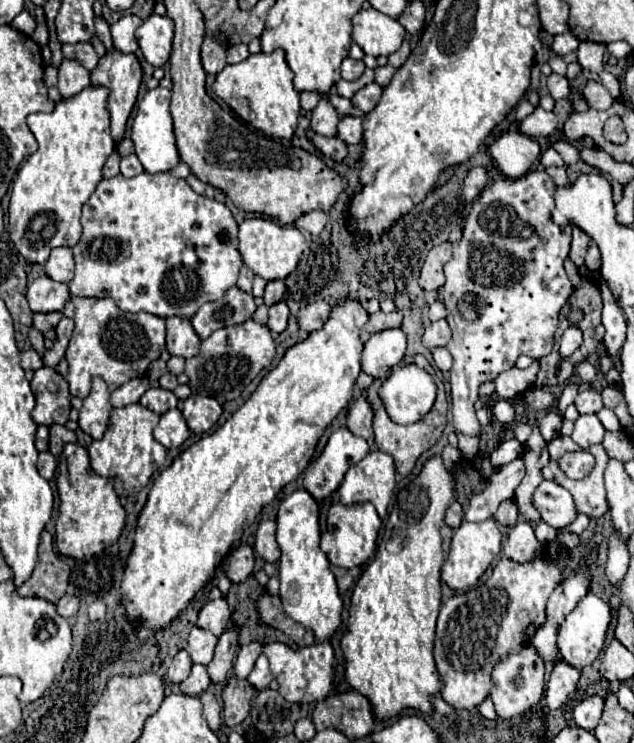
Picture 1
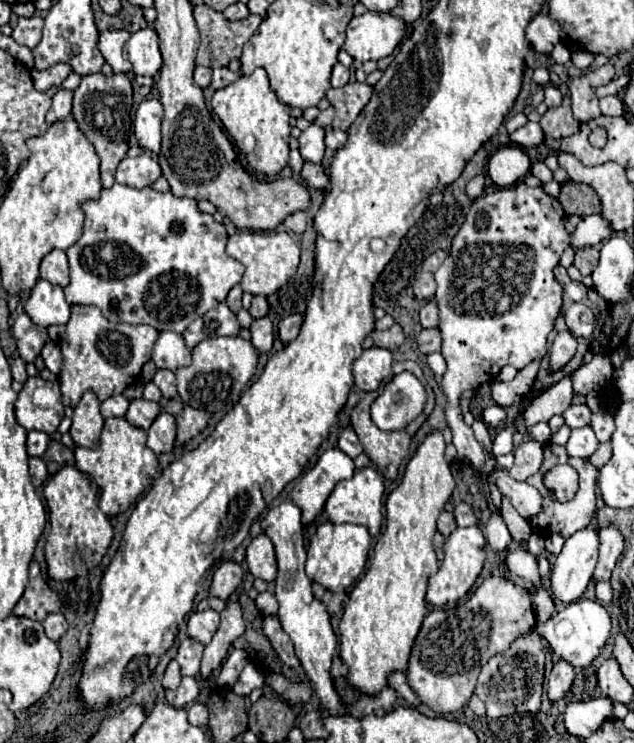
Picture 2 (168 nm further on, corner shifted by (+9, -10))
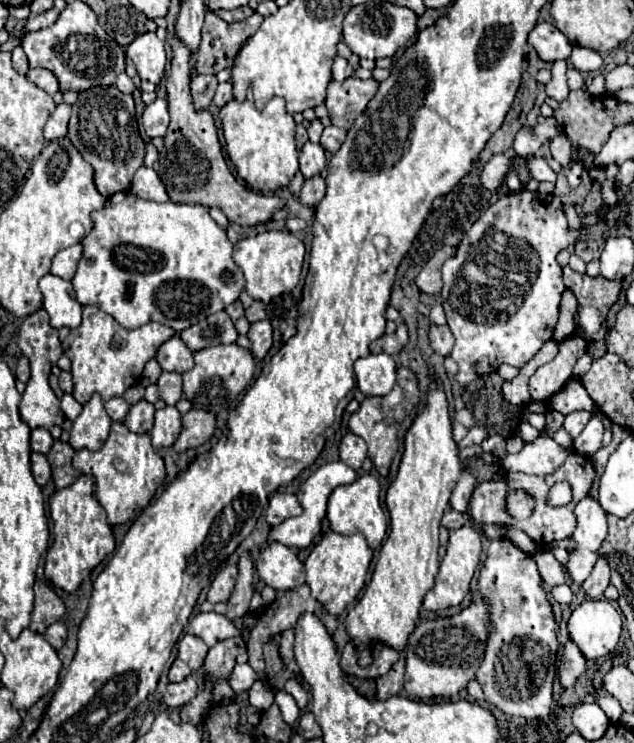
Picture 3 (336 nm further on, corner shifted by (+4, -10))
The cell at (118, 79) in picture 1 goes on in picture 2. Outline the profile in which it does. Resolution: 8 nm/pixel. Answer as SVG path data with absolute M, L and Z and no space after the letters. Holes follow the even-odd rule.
M103 73L85 75L75 89L73 97L73 117L77 119L81 131L95 145L97 155L101 157L101 183L103 187L111 187L115 183L115 169L119 161L125 157L129 145L127 137L131 131L131 81L125 73L113 73L111 77Z

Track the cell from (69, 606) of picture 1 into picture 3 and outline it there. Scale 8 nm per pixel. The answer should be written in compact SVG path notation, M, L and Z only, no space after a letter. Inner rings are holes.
M54 623L54 625L50 625L50 627L46 629L44 639L46 639L54 649L60 649L60 647L64 645L64 641L66 641L66 627L64 627L64 623Z

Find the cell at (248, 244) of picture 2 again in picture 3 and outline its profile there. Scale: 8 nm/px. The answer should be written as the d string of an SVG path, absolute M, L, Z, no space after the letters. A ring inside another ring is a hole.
M266 231L256 237L240 239L234 245L234 261L244 273L248 295L268 303L270 299L292 291L298 285L304 263L304 243L290 231Z

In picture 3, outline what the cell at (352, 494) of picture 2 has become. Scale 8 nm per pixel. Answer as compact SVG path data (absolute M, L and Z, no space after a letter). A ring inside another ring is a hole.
M362 475L350 485L336 487L332 491L332 495L328 497L328 509L326 509L330 529L334 533L340 533L340 535L362 533L372 551L380 549L380 545L382 545L382 541L386 537L388 521L386 521L386 515L384 515L384 511L380 507L380 497L378 495L380 495L380 485L372 475Z

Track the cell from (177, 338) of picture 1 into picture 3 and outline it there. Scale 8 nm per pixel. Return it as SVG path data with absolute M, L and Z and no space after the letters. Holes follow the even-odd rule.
M178 335L160 345L160 349L156 351L156 361L164 371L176 373L186 373L190 371L190 367L194 367L192 351L184 345L184 341Z

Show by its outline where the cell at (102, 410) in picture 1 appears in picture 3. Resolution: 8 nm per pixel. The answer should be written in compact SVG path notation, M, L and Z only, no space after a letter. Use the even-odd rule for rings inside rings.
M92 395L92 399L84 405L82 413L72 421L70 429L70 445L78 449L100 449L108 439L112 419L106 415L100 395Z

